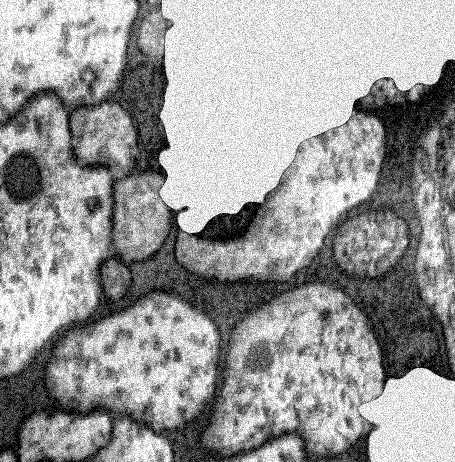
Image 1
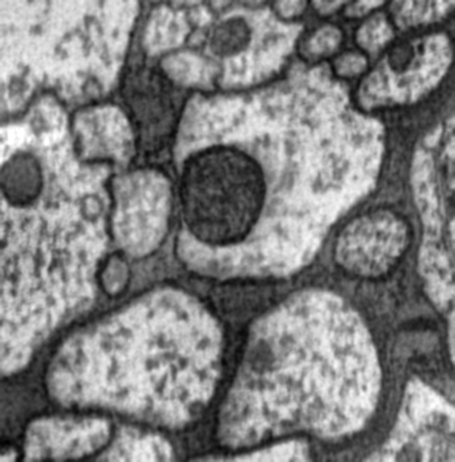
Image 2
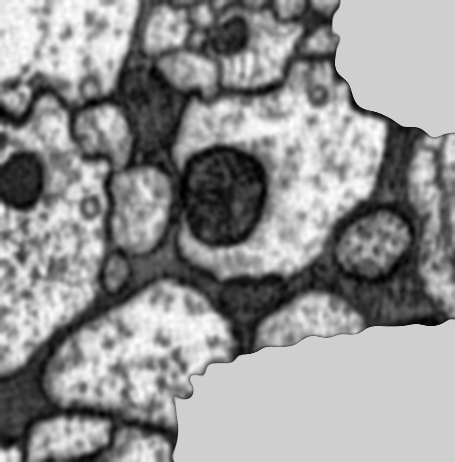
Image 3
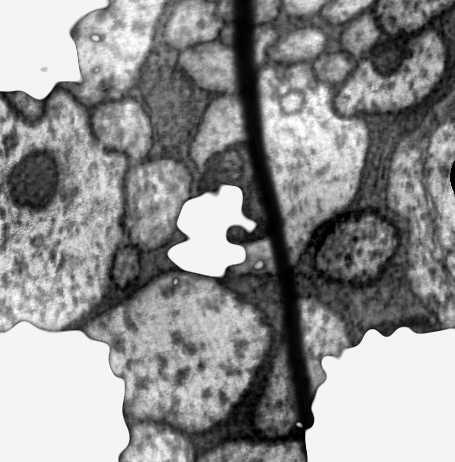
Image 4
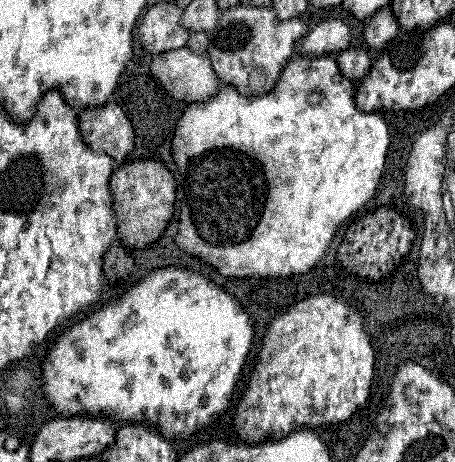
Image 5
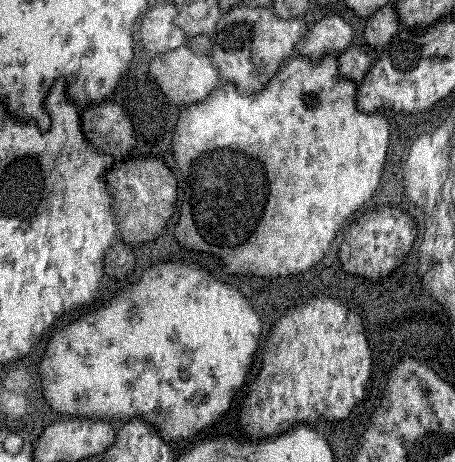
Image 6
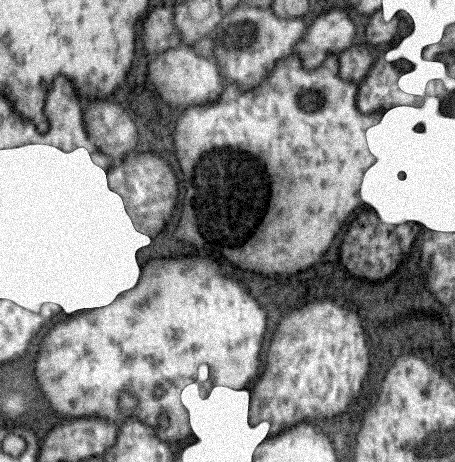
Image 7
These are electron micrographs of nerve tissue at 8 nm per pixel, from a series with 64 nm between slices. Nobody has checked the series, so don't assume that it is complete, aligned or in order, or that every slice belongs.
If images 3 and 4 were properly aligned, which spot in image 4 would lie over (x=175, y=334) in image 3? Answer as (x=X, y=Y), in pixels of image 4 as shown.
(x=186, y=332)

